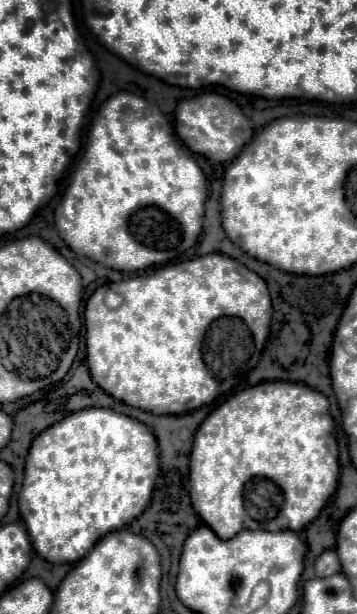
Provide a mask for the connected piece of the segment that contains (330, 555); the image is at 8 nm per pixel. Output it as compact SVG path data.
M324 551L316 561L316 577L330 577L340 573L340 561L336 551Z

